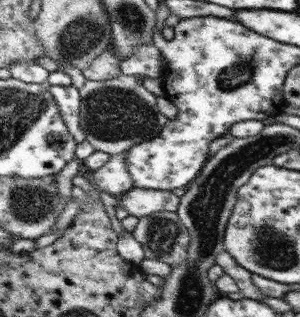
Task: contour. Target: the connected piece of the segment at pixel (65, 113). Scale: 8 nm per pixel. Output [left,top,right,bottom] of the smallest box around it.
[48,85,85,142]

